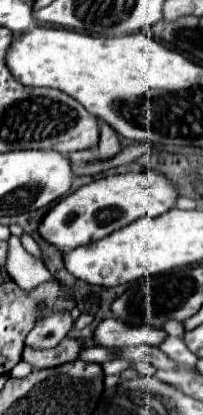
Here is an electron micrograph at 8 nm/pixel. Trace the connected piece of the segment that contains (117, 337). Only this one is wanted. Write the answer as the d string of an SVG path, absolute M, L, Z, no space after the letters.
M105 319L101 321L93 331L93 341L99 347L133 347L133 345L159 345L159 341L165 337L165 331L149 329L149 325L143 325L141 329L127 329L117 319Z

